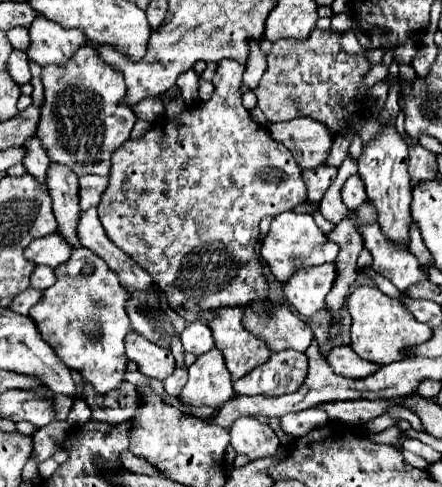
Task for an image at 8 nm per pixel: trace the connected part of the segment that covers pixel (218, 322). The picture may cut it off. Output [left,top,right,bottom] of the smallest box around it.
[207,307,271,381]

